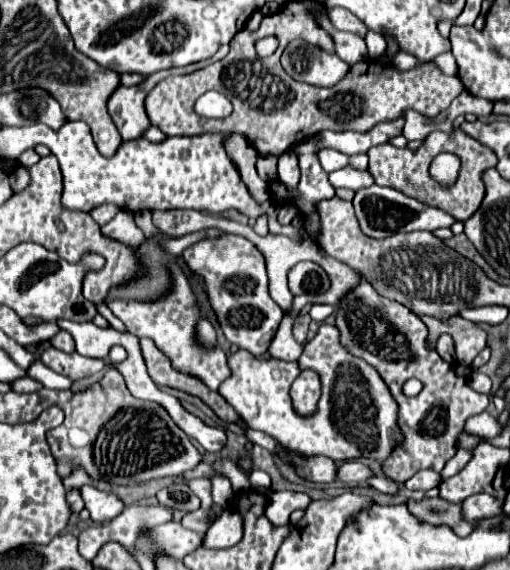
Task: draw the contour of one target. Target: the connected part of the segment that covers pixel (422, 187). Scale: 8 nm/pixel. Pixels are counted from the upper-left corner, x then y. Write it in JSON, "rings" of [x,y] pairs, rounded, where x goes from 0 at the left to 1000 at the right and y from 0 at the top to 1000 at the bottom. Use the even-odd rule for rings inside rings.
{"rings":[[[886,249],[886,253],[859,253],[859,256],[824,256],[808,265],[800,260],[778,260],[765,251],[729,258],[722,263],[722,298],[729,302],[737,323],[767,328],[812,346],[841,361],[867,365],[871,372],[886,375],[898,389],[918,386],[949,351],[949,319],[945,305],[957,295],[969,295],[969,267],[961,260],[941,260],[937,249]],[[863,267],[894,270],[906,281],[902,305],[886,326],[863,326],[843,309],[843,288]]]}

